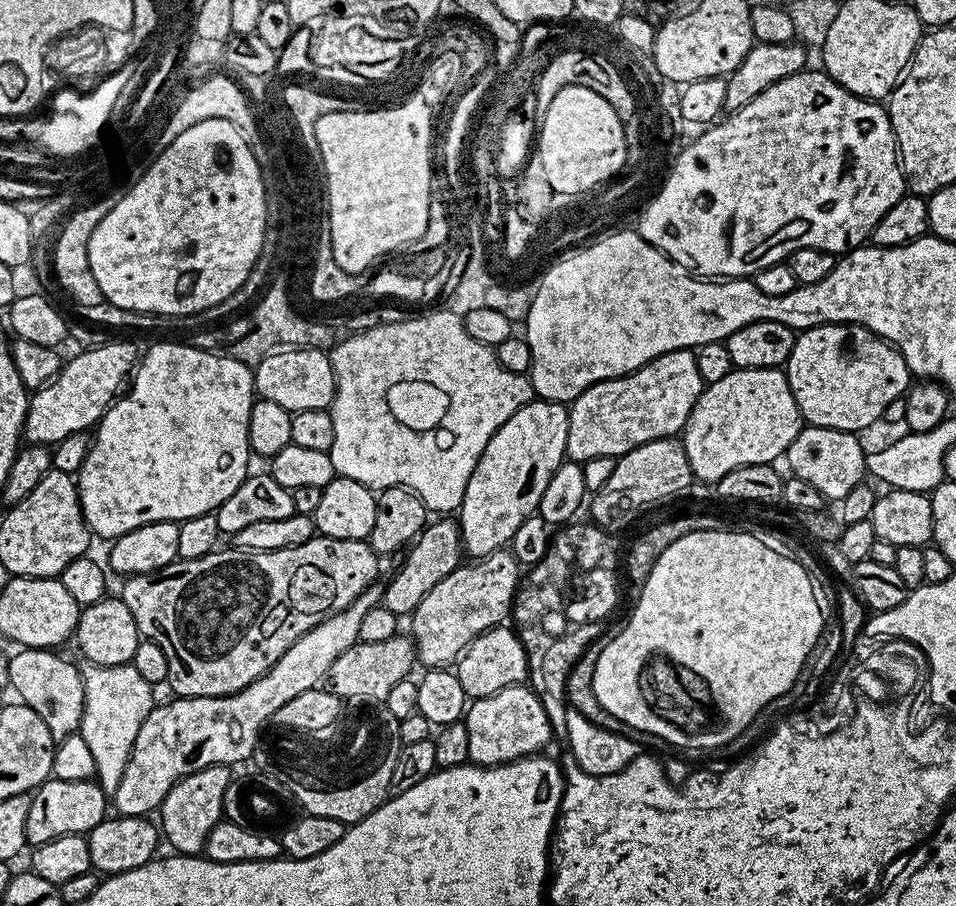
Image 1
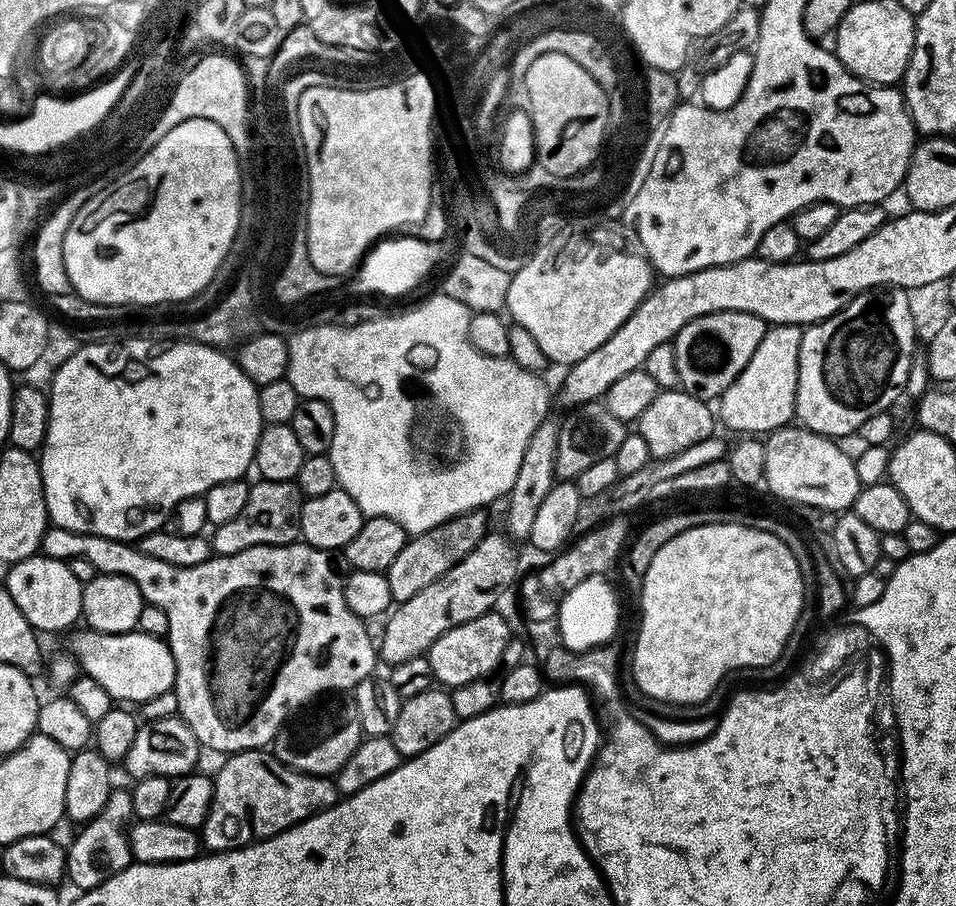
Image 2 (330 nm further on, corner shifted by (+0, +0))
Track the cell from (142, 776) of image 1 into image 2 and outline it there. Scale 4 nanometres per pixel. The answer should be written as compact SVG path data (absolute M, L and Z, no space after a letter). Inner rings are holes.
M113 790L106 806L102 806L100 813L77 831L80 833L77 834L76 841L67 845L67 883L80 888L76 890L97 888L102 886L102 882L114 878L114 874L130 867L134 863L132 845L128 843L128 827L132 819L131 791Z

